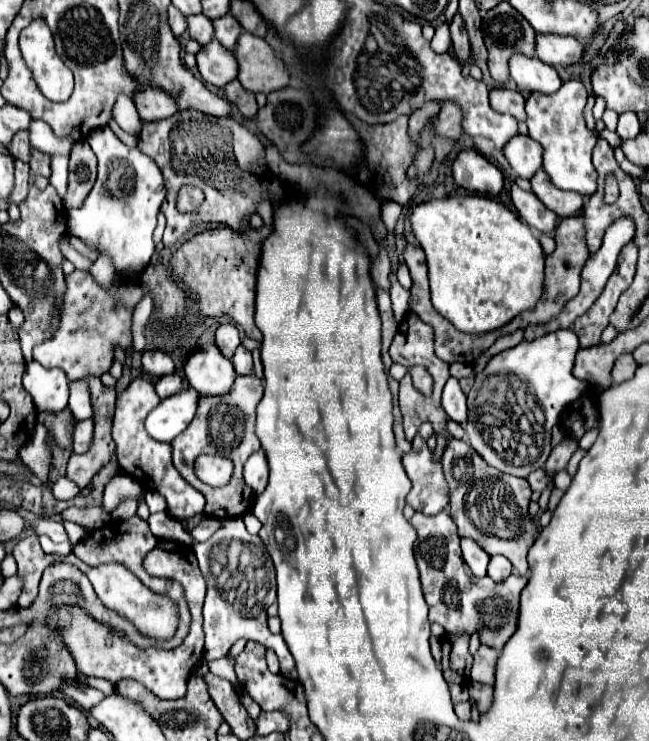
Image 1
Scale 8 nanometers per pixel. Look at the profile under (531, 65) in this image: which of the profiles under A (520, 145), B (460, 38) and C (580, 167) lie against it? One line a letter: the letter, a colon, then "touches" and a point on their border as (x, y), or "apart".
A: apart
B: apart
C: touches (548, 93)

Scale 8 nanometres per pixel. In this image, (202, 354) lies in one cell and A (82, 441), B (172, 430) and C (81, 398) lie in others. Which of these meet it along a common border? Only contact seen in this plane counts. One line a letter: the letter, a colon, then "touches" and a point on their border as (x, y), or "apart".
A: apart
B: touches (195, 391)
C: apart

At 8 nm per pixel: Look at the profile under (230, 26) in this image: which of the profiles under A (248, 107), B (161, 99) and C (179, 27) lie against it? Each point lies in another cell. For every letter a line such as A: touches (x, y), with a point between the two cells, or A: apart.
A: apart
B: apart
C: apart

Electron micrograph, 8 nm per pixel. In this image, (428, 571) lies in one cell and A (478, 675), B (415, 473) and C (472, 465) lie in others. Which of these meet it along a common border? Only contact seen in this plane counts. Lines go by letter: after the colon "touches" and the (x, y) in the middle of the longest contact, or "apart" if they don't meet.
A: touches (491, 646)
B: touches (428, 514)
C: touches (454, 522)

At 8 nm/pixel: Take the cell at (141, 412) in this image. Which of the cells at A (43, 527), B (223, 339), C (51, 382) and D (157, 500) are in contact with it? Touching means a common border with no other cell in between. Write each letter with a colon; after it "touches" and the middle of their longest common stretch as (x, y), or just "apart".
A: apart
B: apart
C: apart
D: touches (162, 497)

